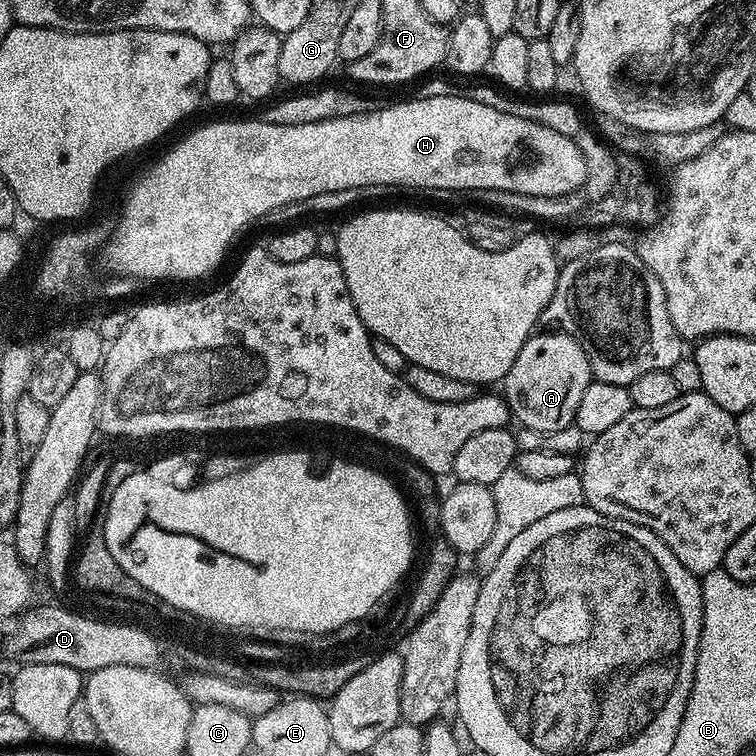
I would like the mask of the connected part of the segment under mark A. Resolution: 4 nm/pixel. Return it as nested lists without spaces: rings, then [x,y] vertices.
[[[544,330],[541,336],[529,336],[522,350],[518,350],[514,366],[510,366],[503,378],[502,395],[520,428],[557,432],[573,427],[578,414],[578,402],[582,402],[582,393],[593,379],[590,362],[582,346],[578,346],[574,338],[562,331]]]

